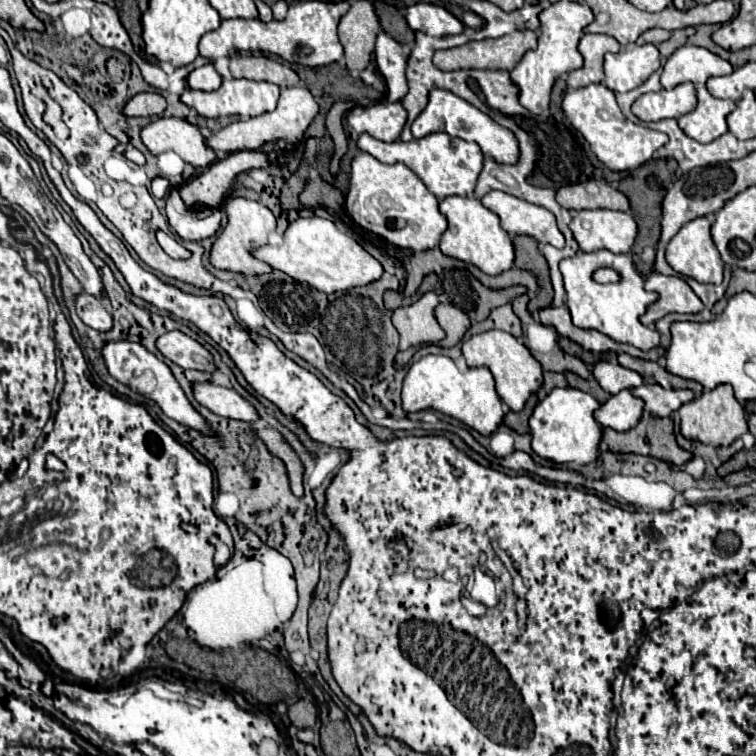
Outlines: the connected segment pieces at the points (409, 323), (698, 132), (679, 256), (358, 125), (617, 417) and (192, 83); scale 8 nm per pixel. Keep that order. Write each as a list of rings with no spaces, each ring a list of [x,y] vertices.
[[[426,292],[414,304],[394,310],[392,324],[400,334],[400,350],[408,350],[410,346],[420,344],[438,344],[444,338],[444,330],[438,326],[434,318],[436,304],[436,292]]]
[[[696,88],[696,96],[698,96],[696,108],[680,116],[678,126],[690,138],[706,144],[728,130],[726,116],[734,110],[736,104],[732,100],[720,100],[712,96],[706,88]]]
[[[708,216],[694,218],[688,224],[680,228],[680,232],[670,240],[666,246],[666,260],[668,264],[682,276],[694,278],[698,282],[710,282],[710,284],[722,284],[722,272],[724,272],[724,262],[710,238],[710,226],[712,220]]]
[[[388,100],[362,108],[360,114],[348,114],[348,126],[352,130],[356,130],[358,134],[366,132],[384,142],[398,140],[404,122],[406,110],[402,108],[402,104]]]
[[[620,390],[618,394],[610,396],[598,410],[594,410],[594,418],[598,424],[614,428],[614,430],[630,430],[642,414],[644,402],[632,396],[630,390]]]
[[[204,64],[200,68],[194,68],[190,74],[188,74],[188,86],[194,88],[194,90],[206,90],[206,92],[212,92],[220,86],[222,78],[220,74],[216,72],[214,64]]]

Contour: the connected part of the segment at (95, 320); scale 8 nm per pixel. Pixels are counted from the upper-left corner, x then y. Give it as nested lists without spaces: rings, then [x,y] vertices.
[[[84,290],[80,294],[76,294],[76,300],[74,302],[76,302],[76,312],[78,312],[80,320],[86,326],[90,326],[94,330],[102,330],[102,332],[110,330],[112,316],[106,310],[106,304],[104,302],[100,302],[96,296],[86,294]]]

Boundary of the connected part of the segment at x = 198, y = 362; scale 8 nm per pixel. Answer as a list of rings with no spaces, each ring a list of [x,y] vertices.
[[[180,330],[166,332],[158,338],[156,348],[174,364],[182,368],[194,368],[202,372],[214,372],[214,362],[210,352],[200,346],[194,338],[182,334]]]

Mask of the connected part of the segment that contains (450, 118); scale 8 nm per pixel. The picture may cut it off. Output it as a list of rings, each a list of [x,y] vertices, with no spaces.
[[[434,88],[434,90],[430,90],[426,108],[412,122],[412,134],[414,134],[414,138],[422,138],[422,136],[428,136],[430,132],[438,132],[438,130],[450,134],[452,138],[462,138],[462,140],[468,140],[468,142],[476,142],[486,156],[494,158],[500,164],[514,164],[516,162],[518,144],[516,144],[516,138],[510,130],[502,128],[490,116],[486,116],[484,112],[480,112],[472,104],[468,104],[466,100],[454,96],[452,92]]]

